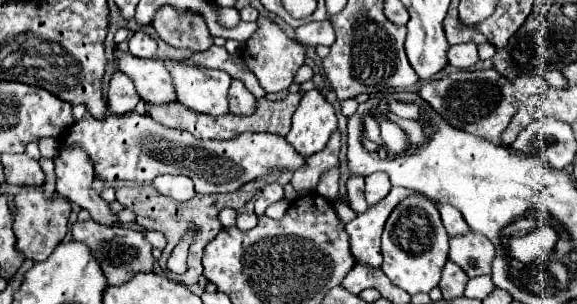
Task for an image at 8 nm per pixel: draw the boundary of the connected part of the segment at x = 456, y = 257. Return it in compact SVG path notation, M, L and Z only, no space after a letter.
M468 231L468 235L450 239L448 259L452 259L458 267L462 267L462 271L468 277L488 275L494 259L494 247L488 237Z

